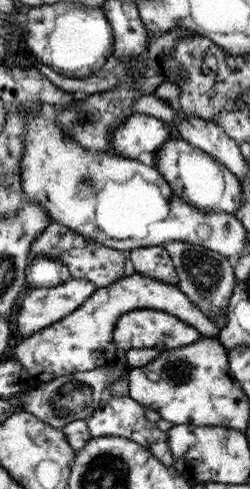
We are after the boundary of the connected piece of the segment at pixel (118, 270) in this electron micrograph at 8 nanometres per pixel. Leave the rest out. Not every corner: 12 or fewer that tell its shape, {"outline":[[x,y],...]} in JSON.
{"outline":[[88,241],[57,259],[101,288],[123,275],[127,253]]}

